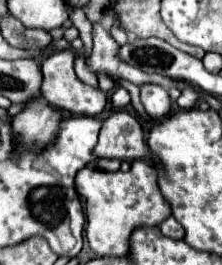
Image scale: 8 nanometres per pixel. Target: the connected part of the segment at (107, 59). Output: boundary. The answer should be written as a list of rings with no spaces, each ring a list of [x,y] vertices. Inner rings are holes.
[[[94,23],[94,47],[92,47],[92,55],[86,61],[86,67],[96,77],[100,77],[100,75],[118,77],[118,79],[126,79],[126,81],[130,81],[134,85],[156,83],[156,85],[162,85],[164,89],[168,89],[168,87],[184,89],[186,87],[182,83],[176,83],[176,81],[168,79],[168,77],[150,75],[150,73],[144,73],[140,69],[134,69],[134,67],[126,65],[124,61],[120,61],[116,57],[116,49],[118,49],[118,43],[110,37],[110,33],[100,23]]]

